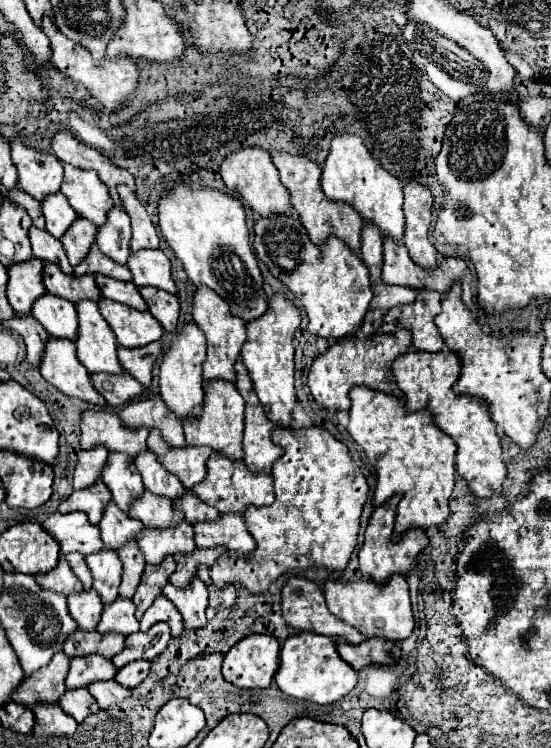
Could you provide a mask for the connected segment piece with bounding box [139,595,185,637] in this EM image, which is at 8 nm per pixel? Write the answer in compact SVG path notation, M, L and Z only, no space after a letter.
M159 595L157 601L153 601L153 605L143 613L143 617L139 621L141 631L147 631L153 623L159 623L159 621L165 621L171 627L173 637L177 637L185 629L181 613L177 611L177 607L165 595Z

